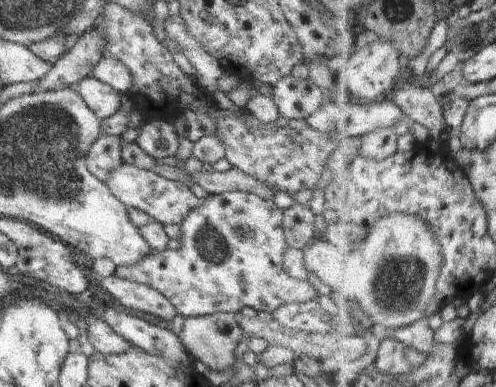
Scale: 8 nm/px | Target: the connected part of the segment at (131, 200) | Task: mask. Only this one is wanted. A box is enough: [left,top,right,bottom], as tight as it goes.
[106,163,204,225]

